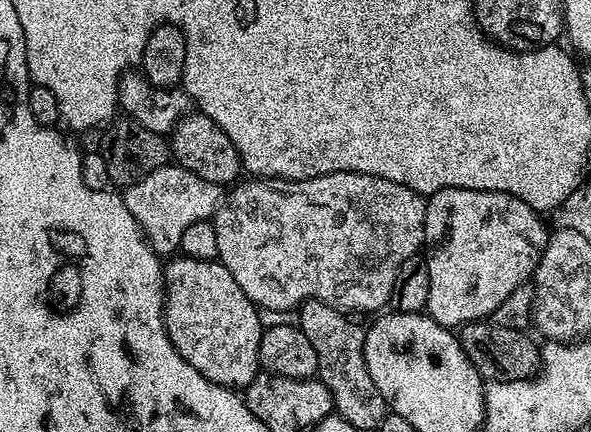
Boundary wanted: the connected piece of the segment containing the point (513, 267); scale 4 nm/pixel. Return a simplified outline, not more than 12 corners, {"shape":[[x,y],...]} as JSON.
{"shape":[[428,196],[427,314],[488,320],[547,238],[519,197]]}

